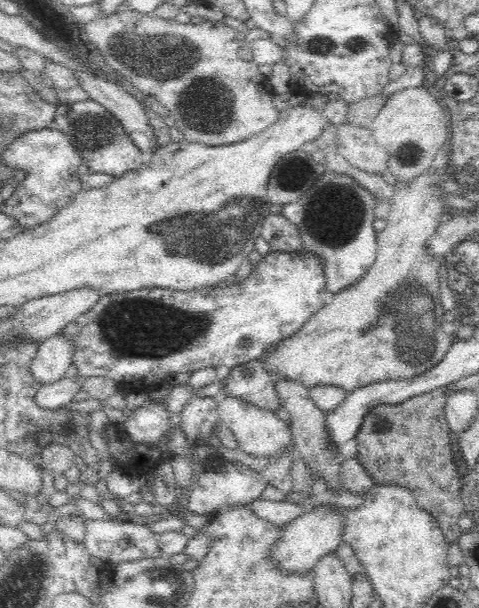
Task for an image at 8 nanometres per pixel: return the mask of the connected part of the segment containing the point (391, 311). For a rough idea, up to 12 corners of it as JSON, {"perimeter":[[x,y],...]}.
{"perimeter":[[396,181],[375,262],[261,358],[350,393],[443,360],[448,210]]}

